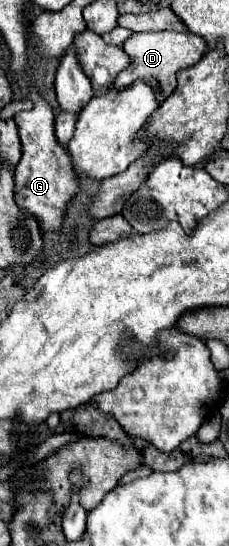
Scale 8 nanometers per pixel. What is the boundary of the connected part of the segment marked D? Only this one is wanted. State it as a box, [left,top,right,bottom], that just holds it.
[115,31,207,101]

